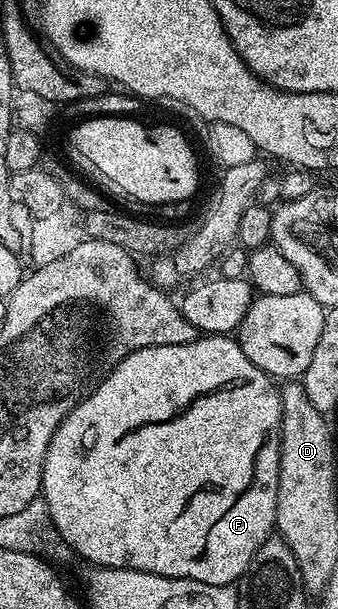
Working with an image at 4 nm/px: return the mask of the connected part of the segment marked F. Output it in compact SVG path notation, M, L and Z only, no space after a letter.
M201 334L198 335L197 339L187 342L183 346L155 346L152 344L149 348L135 350L131 354L127 354L127 358L123 358L123 362L119 362L119 366L111 369L105 379L96 388L92 389L84 400L80 400L69 411L67 418L63 418L63 422L55 430L55 434L51 438L51 446L47 450L47 458L43 462L41 496L49 511L49 523L52 531L54 533L57 531L83 559L90 560L88 563L98 568L130 568L147 574L159 574L167 578L183 578L195 582L207 582L211 586L236 585L242 574L247 570L251 558L255 558L259 546L263 546L263 542L274 535L277 523L277 491L279 490L279 458L281 457L281 393L278 385L273 384L276 384L274 377L269 376L263 370L259 370L259 366L255 366L255 362L251 362L251 358L247 358L247 354L243 354L243 350L237 344L236 339L229 334L224 336Z

